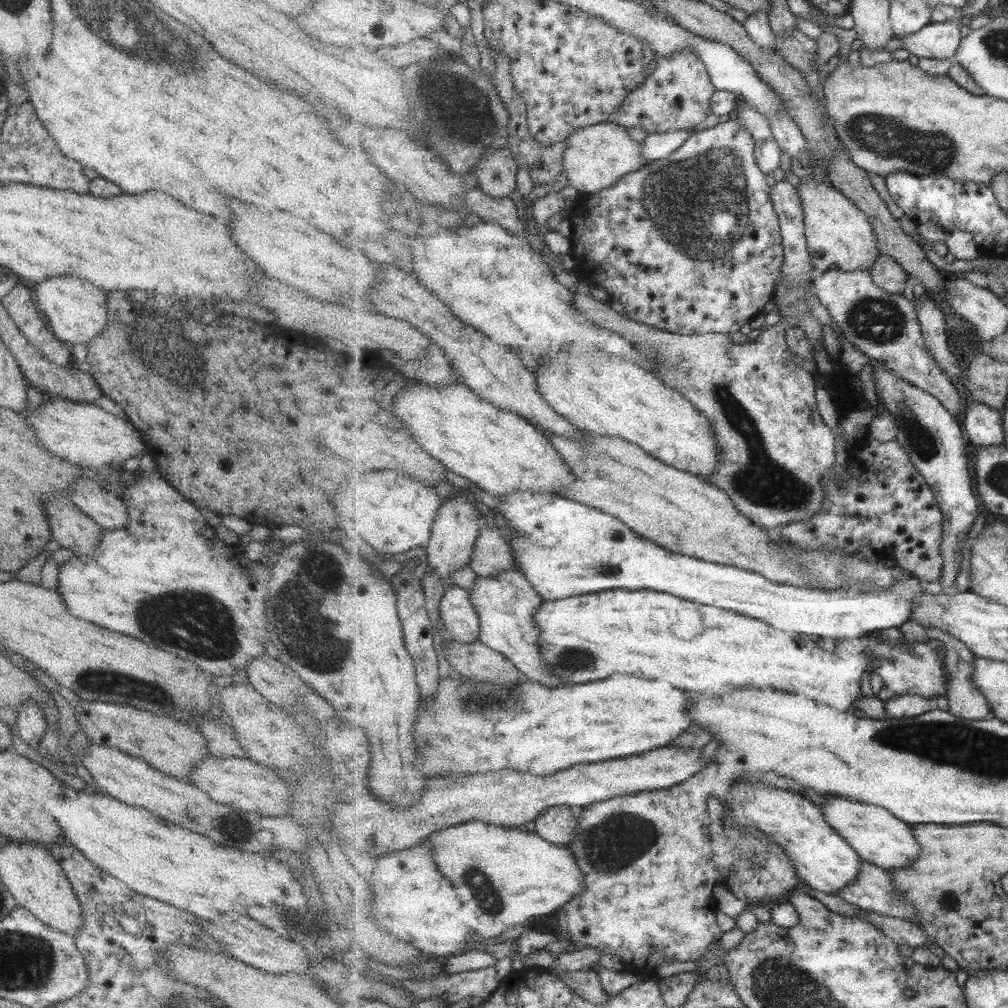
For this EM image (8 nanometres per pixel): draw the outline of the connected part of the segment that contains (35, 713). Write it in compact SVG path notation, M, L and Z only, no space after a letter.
M27 702L16 712L15 734L33 749L39 745L47 727L41 708L37 702Z

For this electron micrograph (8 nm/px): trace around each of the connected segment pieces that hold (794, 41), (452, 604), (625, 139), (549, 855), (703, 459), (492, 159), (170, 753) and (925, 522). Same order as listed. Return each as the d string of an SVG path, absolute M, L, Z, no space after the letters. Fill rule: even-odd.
M798 29L789 37L776 34L776 49L777 54L783 56L796 69L808 76L811 66L815 64L815 55L819 51L819 46L817 39L810 38Z
M454 585L446 588L440 601L439 614L446 632L456 643L479 641L481 619L469 591Z
M605 122L575 130L565 141L569 143L569 148L563 156L563 173L567 176L569 185L582 193L613 188L623 176L647 165L643 161L642 143L633 140L625 127L617 123Z
M480 820L433 832L427 839L433 847L433 857L443 875L455 885L463 900L466 921L480 935L484 944L489 939L509 931L515 926L524 927L529 919L558 912L561 907L585 890L585 875L579 867L575 853L563 844L552 843L523 828L498 827Z
M571 346L569 352L555 352L538 364L535 375L539 393L555 411L566 417L580 431L601 436L619 436L631 441L631 444L638 444L644 452L651 453L651 456L660 459L664 464L693 473L699 478L711 477L718 470L719 448L709 418L703 416L703 412L697 410L693 402L681 396L675 388L663 384L663 379L655 372L649 372L621 356L611 356L601 350L585 351L576 346Z
M510 147L489 151L476 168L479 188L498 199L516 194L517 168L519 164Z
M81 698L77 699L73 714L89 742L120 750L176 779L186 780L191 774L191 768L195 768L201 758L210 756L205 737L200 731L184 722L177 722L171 716L155 715L129 705Z
M871 435L865 436L861 441L855 443L854 447L849 452L850 456L848 459L848 464L842 468L842 466L834 465L830 469L828 474L823 478L822 484L826 488L826 502L823 503L823 507L816 513L810 520L803 520L802 522L794 522L793 524L785 524L781 526L776 531L776 534L782 540L789 540L791 544L802 545L803 548L819 548L819 550L825 550L827 554L833 554L833 552L841 552L845 558L853 558L861 546L870 546L871 549L877 552L885 552L889 556L893 556L897 561L897 566L913 573L922 578L922 581L927 584L930 582L940 581L941 575L943 575L943 565L945 565L945 560L943 560L943 535L946 534L945 529L945 517L943 515L942 509L938 501L938 497L935 496L934 490L931 486L927 484L925 478L922 476L922 472L918 470L917 466L911 461L910 453L902 447L897 439L891 442L879 442L875 440ZM840 479L842 479L846 484L840 488Z

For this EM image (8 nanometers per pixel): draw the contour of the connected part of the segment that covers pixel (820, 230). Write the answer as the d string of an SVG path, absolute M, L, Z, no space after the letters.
M813 171L811 174L811 179L799 181L797 190L801 195L805 215L809 253L818 275L831 270L853 272L859 268L871 269L882 253L878 249L874 228L866 213L829 181L822 181Z

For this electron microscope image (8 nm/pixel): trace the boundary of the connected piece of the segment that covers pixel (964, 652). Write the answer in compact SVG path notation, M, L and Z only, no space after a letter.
M929 627L927 634L930 639L939 640L947 646L945 656L947 656L947 672L949 672L949 675L947 675L947 699L950 705L948 710L955 716L969 720L991 718L992 710L989 701L973 681L973 672L975 672L973 662L977 657L976 654L963 641L953 637L951 633L945 633L939 627Z

